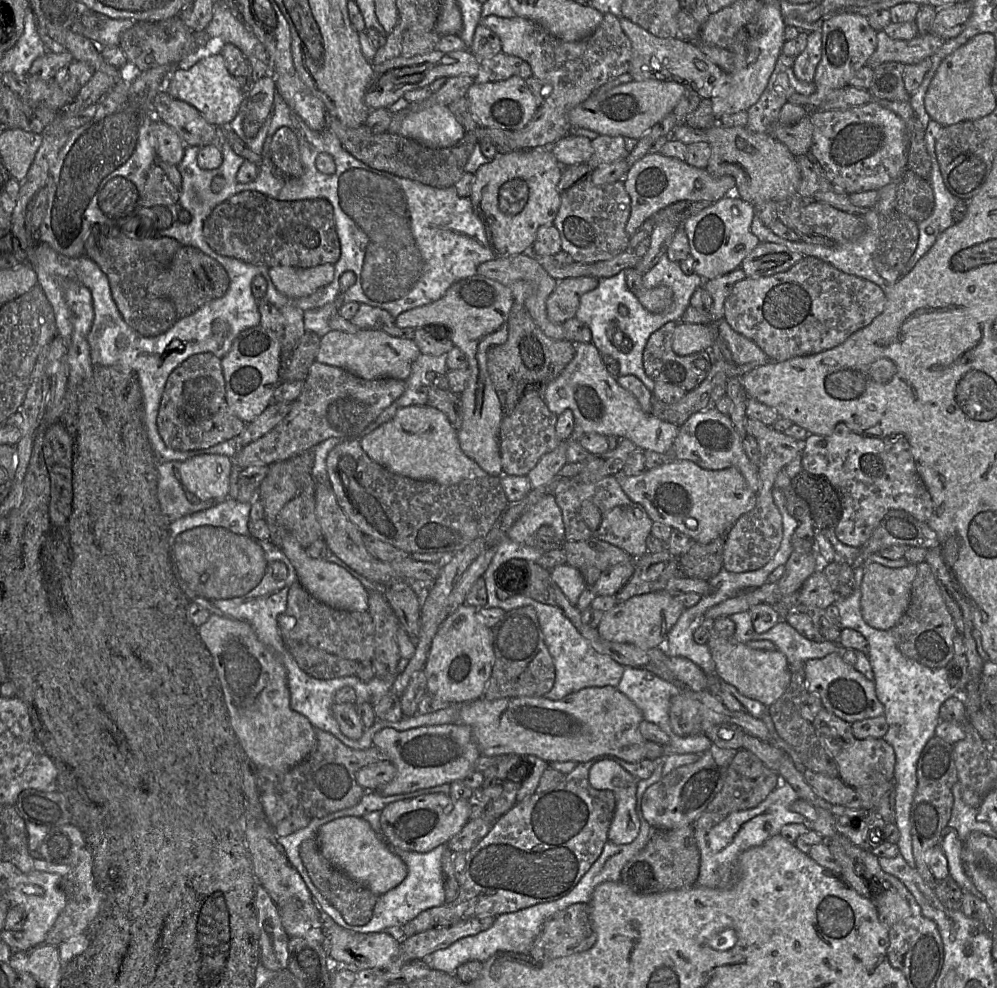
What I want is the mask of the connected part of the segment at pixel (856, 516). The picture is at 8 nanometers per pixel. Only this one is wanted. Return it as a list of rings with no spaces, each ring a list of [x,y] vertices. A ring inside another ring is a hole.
[[[838,423],[832,434],[809,434],[804,441],[802,468],[806,472],[825,476],[837,491],[842,507],[842,516],[835,529],[837,539],[845,545],[861,548],[875,528],[890,510],[902,510],[921,522],[927,522],[933,511],[931,496],[917,472],[908,440],[903,435],[873,438],[859,435],[845,423]]]

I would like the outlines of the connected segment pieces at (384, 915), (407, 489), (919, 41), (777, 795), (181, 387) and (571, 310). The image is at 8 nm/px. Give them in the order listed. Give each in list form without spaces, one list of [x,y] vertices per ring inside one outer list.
[[[440,844],[433,850],[426,853],[419,853],[414,851],[402,850],[400,848],[389,846],[390,851],[399,856],[406,864],[408,873],[406,878],[395,888],[381,894],[375,904],[373,916],[371,920],[362,926],[349,924],[343,915],[322,895],[320,890],[314,885],[311,880],[299,853],[293,854],[293,850],[288,853],[285,849],[285,854],[289,863],[298,871],[303,878],[307,888],[312,896],[321,907],[321,909],[328,914],[340,926],[359,933],[374,933],[374,932],[389,932],[399,935],[401,926],[417,917],[421,912],[436,906],[444,904],[445,889],[443,886],[441,874],[441,860],[442,855],[447,850],[446,844]]]
[[[358,440],[343,441],[326,459],[326,475],[341,509],[365,536],[412,553],[456,553],[495,526],[509,502],[501,477],[465,479],[453,485],[414,480],[374,462]]]
[[[884,30],[877,32],[877,46],[866,65],[875,69],[886,62],[917,64],[932,57],[944,41],[932,33],[918,34],[911,40],[890,38]]]
[[[785,781],[779,785],[758,806],[730,813],[708,831],[695,829],[695,840],[700,851],[699,873],[696,885],[709,888],[725,888],[738,875],[737,861],[744,851],[762,845],[769,838],[780,834],[786,824],[807,824],[801,814],[791,811],[790,806],[799,799],[796,791]]]
[[[212,353],[190,356],[172,371],[165,384],[156,421],[165,445],[181,452],[202,451],[239,439],[247,425],[227,405],[222,359]]]
[[[594,277],[567,278],[558,281],[554,291],[546,301],[546,312],[549,320],[563,324],[575,318],[579,308],[580,297],[598,285],[599,279]]]

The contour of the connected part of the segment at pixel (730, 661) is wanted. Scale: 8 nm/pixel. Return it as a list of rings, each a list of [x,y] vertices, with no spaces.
[[[712,626],[707,645],[718,675],[734,686],[742,695],[761,702],[766,707],[774,704],[787,690],[791,673],[786,656],[779,650],[758,650],[737,641],[734,636],[724,637]]]

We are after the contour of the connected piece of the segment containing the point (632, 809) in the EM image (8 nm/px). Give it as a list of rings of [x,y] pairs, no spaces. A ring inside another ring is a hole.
[[[612,759],[596,761],[589,771],[592,787],[611,790],[615,794],[616,809],[608,831],[608,840],[615,844],[629,844],[639,834],[640,822],[636,812],[639,781]]]

